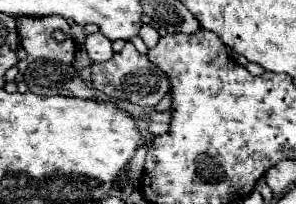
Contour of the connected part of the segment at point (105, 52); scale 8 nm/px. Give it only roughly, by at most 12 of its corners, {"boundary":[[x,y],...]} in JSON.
{"boundary":[[101,33],[87,35],[91,61],[109,61],[115,53]]}

